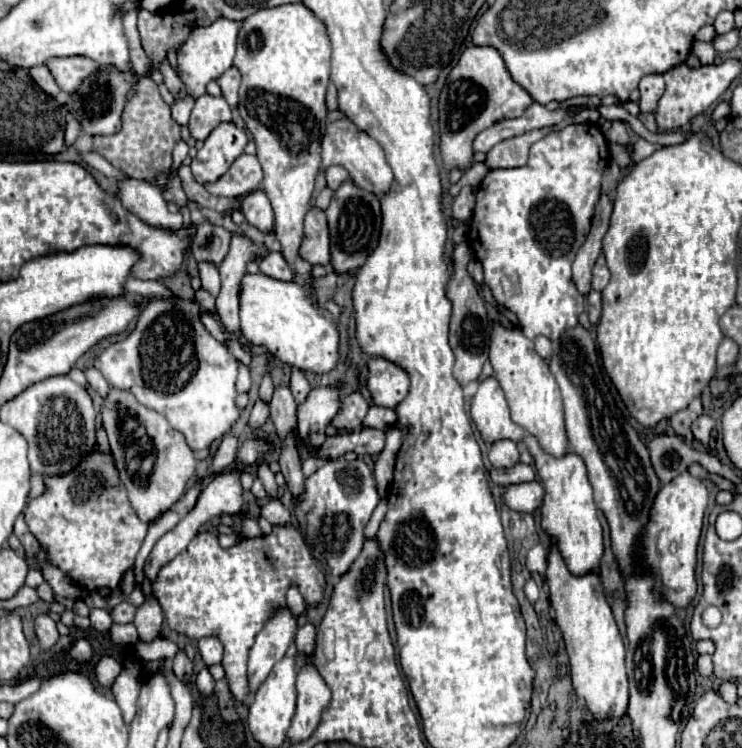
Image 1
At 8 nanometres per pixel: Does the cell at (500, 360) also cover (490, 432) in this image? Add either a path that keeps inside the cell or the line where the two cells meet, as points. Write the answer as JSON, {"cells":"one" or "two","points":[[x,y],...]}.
{"cells":"two","points":[[494,377],[503,389],[513,422],[524,428],[526,434]]}

